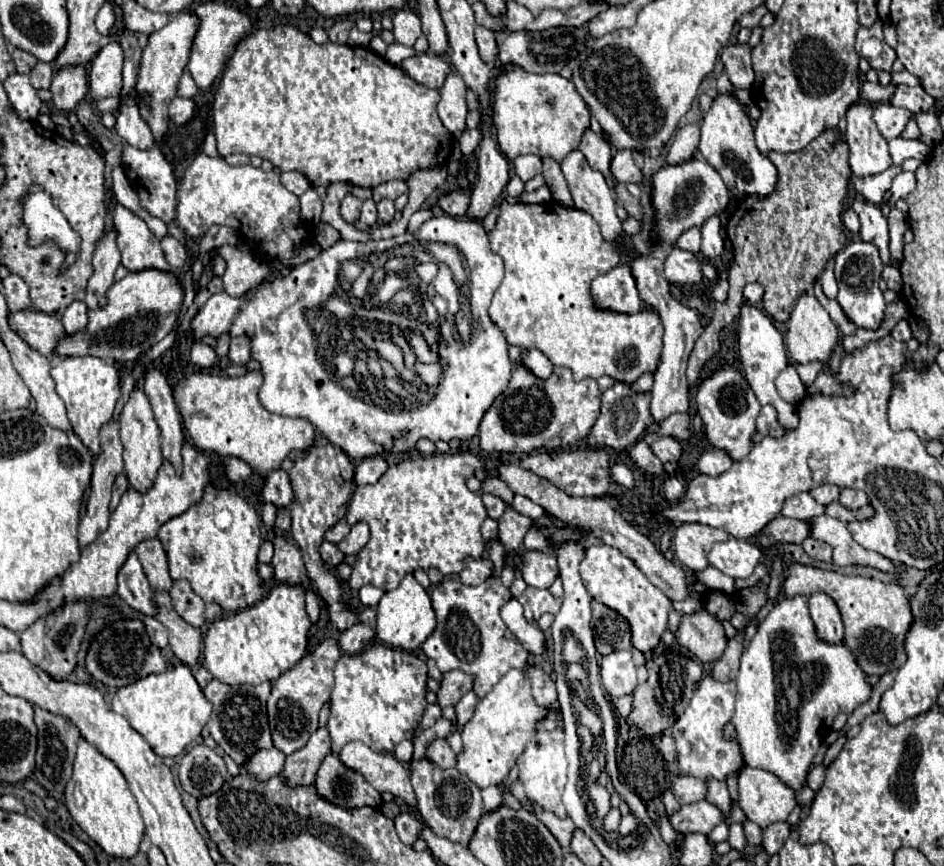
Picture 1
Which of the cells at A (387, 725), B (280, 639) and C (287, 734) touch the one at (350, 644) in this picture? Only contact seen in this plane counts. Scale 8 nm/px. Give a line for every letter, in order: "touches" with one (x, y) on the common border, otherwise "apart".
A: touches (359, 651)
B: apart
C: touches (338, 645)

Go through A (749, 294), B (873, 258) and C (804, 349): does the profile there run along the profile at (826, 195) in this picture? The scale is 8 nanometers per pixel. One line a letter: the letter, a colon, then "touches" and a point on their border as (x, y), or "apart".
A: touches (752, 282)
B: touches (840, 250)
C: touches (794, 306)

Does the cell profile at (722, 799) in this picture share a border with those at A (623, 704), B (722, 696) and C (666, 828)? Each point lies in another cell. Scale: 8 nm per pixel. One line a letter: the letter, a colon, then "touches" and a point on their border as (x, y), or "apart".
A: apart
B: touches (716, 779)
C: apart

